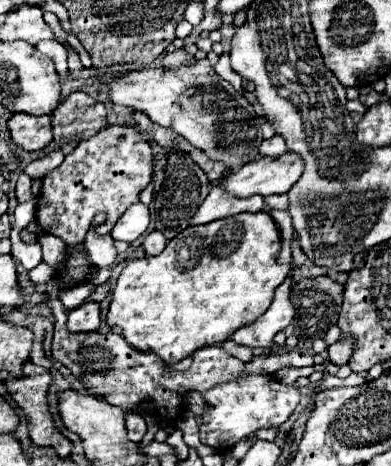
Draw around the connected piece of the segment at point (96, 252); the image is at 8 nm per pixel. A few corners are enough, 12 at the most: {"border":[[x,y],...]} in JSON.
{"border":[[92,230],[84,238],[84,252],[98,268],[108,268],[118,252],[110,234]]}

